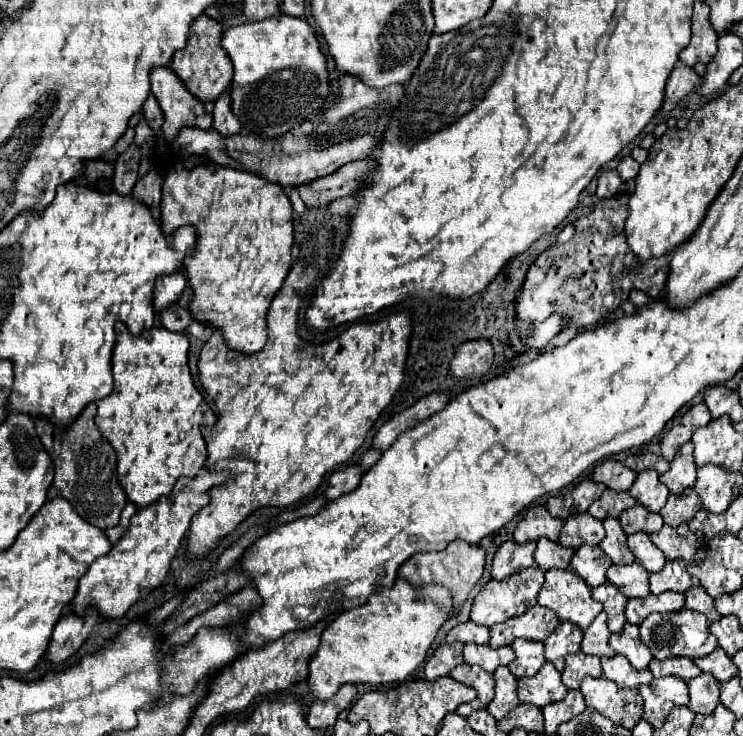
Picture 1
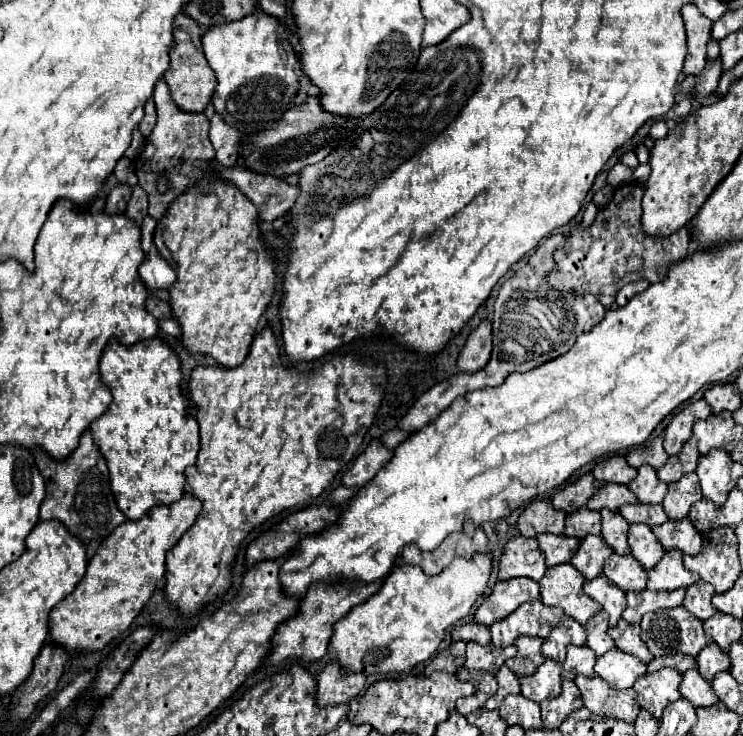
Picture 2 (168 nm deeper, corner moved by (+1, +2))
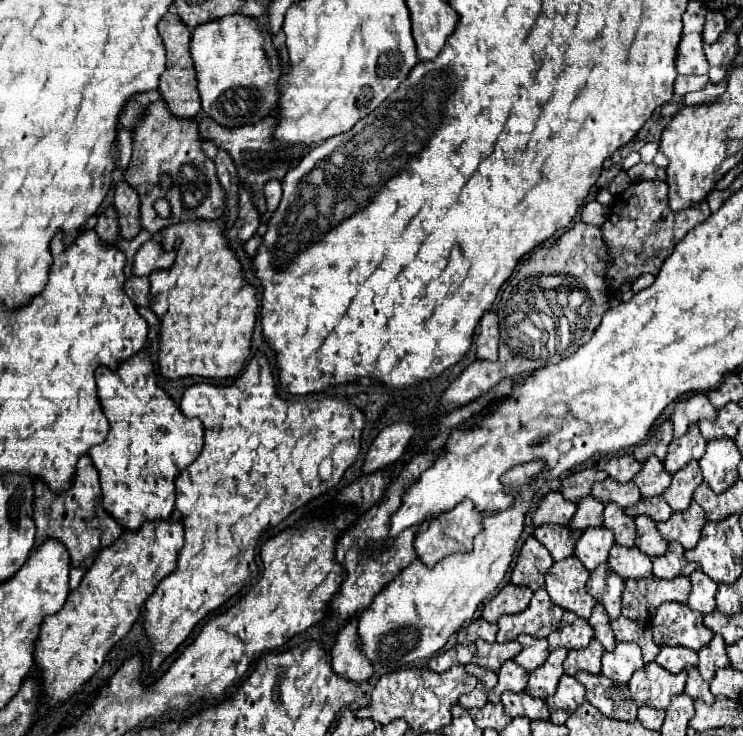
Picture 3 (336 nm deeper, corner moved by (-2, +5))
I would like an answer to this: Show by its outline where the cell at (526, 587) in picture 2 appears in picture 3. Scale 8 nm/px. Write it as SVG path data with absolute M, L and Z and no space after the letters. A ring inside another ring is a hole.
M507 584L493 600L489 600L483 608L483 618L487 622L497 622L503 614L519 614L529 606L533 592L523 586Z

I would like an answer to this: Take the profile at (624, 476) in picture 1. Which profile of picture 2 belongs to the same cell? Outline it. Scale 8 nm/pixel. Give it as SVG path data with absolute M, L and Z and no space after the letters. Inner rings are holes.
M610 457L596 467L598 479L606 483L630 483L636 477L636 469L626 463L624 457Z

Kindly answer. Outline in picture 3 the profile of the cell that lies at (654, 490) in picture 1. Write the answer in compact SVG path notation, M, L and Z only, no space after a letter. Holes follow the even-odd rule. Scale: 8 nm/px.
M655 456L647 458L647 462L643 464L641 472L633 478L633 482L637 484L637 488L641 490L643 498L651 498L651 496L659 496L663 494L669 484L671 484L671 474L663 468L663 462Z

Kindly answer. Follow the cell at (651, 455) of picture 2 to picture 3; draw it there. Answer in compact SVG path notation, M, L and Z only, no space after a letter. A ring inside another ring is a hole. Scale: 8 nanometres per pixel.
M665 420L651 432L651 436L643 444L639 444L633 450L633 456L639 462L645 462L651 454L655 454L659 460L663 460L667 454L667 446L669 446L671 438L673 438L673 424L671 424L671 420Z

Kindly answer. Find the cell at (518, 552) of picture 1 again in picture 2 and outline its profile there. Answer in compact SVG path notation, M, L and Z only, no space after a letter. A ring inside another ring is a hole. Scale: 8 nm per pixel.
M522 535L510 539L504 547L500 557L500 571L498 579L512 579L512 577L530 577L540 581L544 575L544 555L538 549L536 539L526 539ZM536 545L536 555L534 555Z

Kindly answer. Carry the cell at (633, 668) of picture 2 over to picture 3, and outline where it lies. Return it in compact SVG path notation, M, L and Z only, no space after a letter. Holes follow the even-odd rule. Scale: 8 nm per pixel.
M617 644L613 652L603 654L601 674L615 682L629 682L639 668L643 668L643 658L637 644Z

